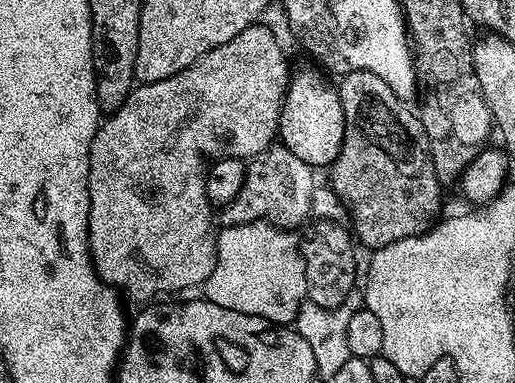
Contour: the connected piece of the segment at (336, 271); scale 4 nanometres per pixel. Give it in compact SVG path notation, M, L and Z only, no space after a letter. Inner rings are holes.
M318 219L315 225L303 236L300 241L302 262L306 272L306 300L316 303L316 307L331 309L340 307L350 292L356 289L354 280L359 280L358 261L354 258L356 241L351 230L345 224L334 219ZM346 228L346 229L345 229Z

